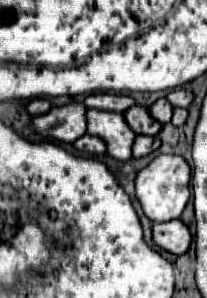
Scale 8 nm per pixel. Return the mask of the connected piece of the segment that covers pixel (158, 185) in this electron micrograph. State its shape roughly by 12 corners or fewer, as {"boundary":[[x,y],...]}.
{"boundary":[[157,155],[135,179],[153,223],[181,217],[191,197],[191,167]]}

